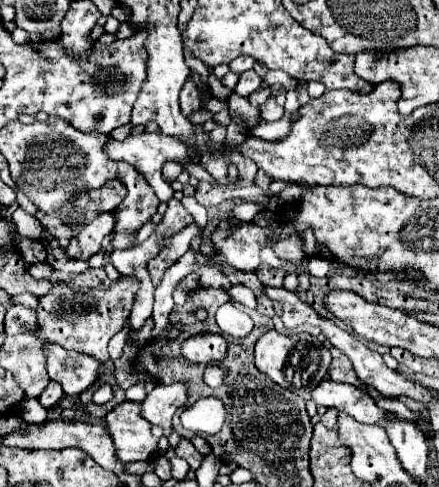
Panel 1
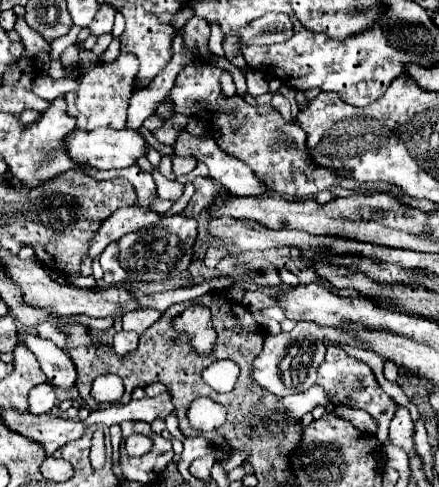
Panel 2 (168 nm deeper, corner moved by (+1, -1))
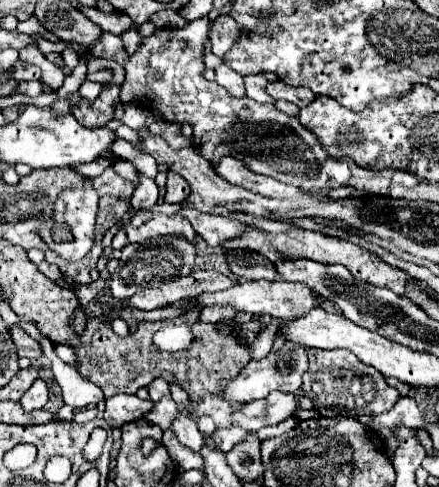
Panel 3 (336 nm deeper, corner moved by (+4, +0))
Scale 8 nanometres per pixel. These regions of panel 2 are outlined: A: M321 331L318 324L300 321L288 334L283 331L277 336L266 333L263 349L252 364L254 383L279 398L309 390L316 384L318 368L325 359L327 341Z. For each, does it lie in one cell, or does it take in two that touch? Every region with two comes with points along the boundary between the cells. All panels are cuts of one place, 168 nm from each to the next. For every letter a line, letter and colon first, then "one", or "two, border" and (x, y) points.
A: one

